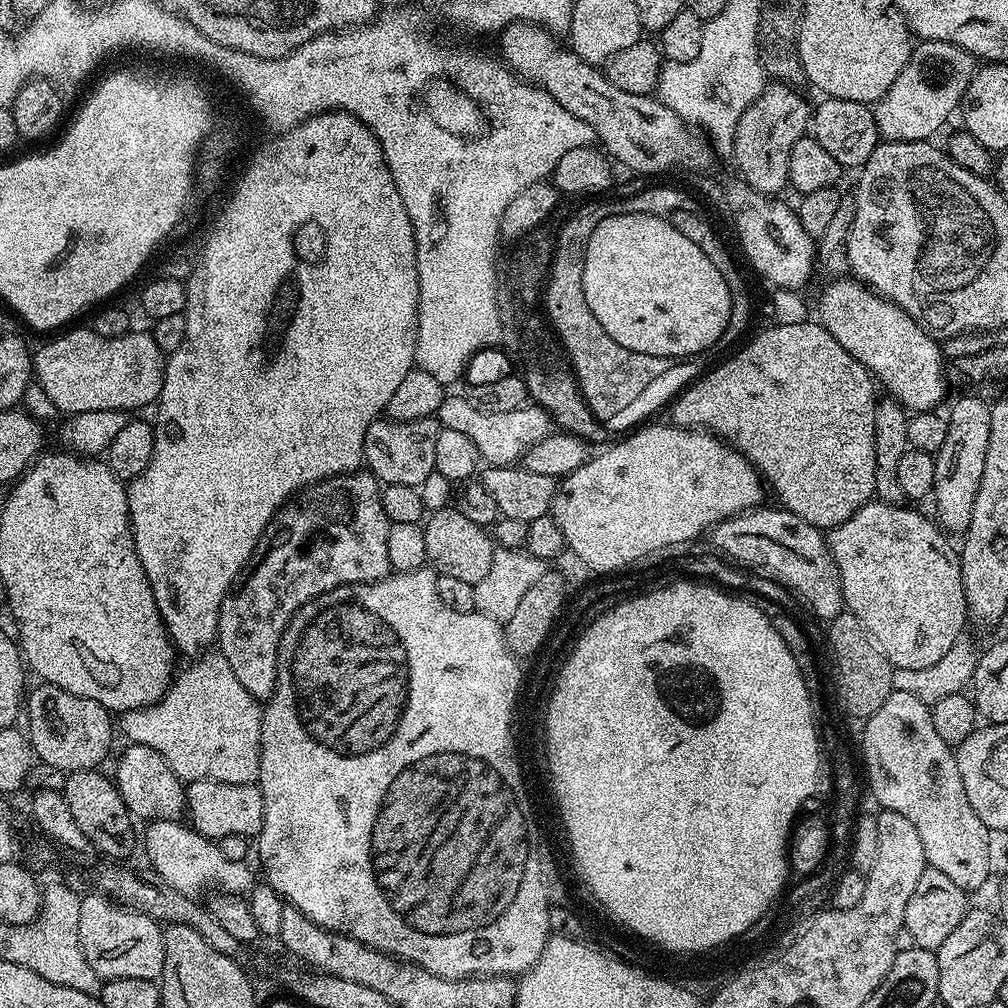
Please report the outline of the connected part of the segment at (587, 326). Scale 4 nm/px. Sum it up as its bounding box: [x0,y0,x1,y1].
[542,202,681,433]

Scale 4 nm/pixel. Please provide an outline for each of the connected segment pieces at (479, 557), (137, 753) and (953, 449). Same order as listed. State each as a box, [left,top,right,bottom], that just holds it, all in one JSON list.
[[422,506,494,585],[114,743,186,822],[934,396,992,534]]

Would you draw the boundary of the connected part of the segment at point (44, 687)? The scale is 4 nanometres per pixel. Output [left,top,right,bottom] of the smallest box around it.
[26,683,114,773]

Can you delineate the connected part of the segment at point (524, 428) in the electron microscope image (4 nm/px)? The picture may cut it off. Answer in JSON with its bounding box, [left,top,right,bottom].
[442,395,554,465]

